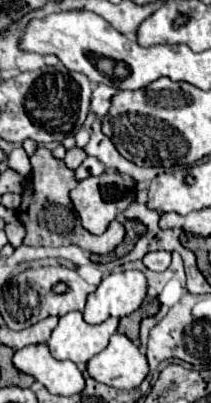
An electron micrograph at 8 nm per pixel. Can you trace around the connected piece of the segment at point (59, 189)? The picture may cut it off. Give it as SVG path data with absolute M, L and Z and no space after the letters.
M44 146L36 150L36 154L30 158L32 162L32 174L26 178L26 188L22 190L22 204L18 208L18 220L26 228L26 246L68 246L76 244L88 252L94 254L108 254L112 252L122 240L124 240L124 226L118 220L112 220L108 230L100 236L90 234L84 230L80 218L74 214L74 206L70 200L70 190L76 188L74 172L64 164L64 160L58 160L52 156L52 152Z

